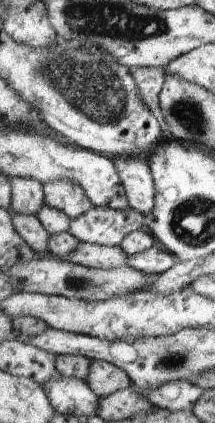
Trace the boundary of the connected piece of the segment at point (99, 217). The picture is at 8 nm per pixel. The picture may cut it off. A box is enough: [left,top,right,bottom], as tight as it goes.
[69,204,145,247]

